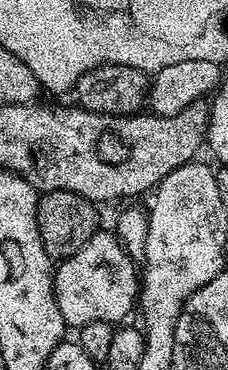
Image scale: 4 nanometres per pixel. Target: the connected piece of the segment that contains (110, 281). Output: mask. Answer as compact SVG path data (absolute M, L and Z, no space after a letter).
M104 231L95 232L78 254L55 265L52 289L58 310L69 329L79 330L95 320L116 326L127 321L124 319L137 307L142 287L137 261L128 255L111 231Z

